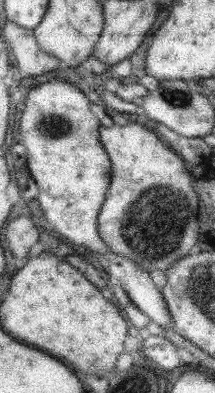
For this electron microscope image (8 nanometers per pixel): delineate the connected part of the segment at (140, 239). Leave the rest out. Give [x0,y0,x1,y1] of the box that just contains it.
[98,123,199,273]

